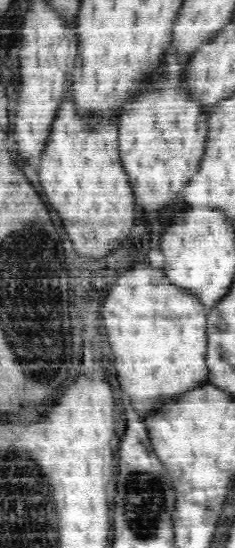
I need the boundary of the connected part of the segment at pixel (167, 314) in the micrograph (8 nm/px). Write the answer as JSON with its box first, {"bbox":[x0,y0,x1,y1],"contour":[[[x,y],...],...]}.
{"bbox":[103,263,208,415],"contour":[[[137,263],[133,269],[121,275],[119,281],[112,285],[103,303],[103,323],[109,337],[109,345],[115,355],[117,375],[121,381],[121,389],[131,397],[131,405],[139,411],[139,415],[147,415],[151,409],[159,409],[167,405],[167,399],[180,397],[199,383],[207,381],[207,315],[208,310],[199,304],[193,295],[187,297],[187,291],[182,291],[175,284],[169,283],[169,278],[163,269],[153,269],[145,263]]]}

